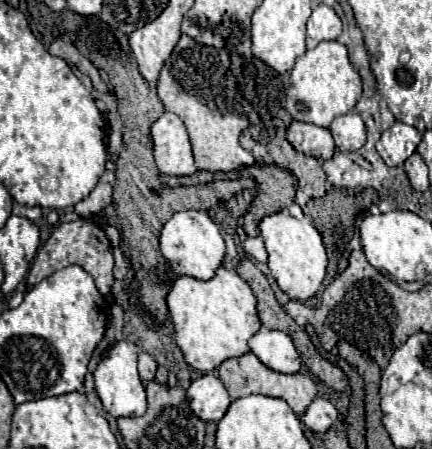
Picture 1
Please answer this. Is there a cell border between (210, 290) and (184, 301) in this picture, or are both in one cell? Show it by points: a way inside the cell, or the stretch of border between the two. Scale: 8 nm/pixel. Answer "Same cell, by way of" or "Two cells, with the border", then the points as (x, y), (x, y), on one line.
Same cell, by way of (197, 294)

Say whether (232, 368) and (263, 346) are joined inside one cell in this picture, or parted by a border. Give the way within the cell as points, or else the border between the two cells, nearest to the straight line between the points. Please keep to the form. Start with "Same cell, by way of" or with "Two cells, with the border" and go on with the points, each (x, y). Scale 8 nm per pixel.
Two cells, with the border (250, 351), (258, 357), (258, 360), (264, 366), (274, 370), (274, 372), (281, 372), (282, 374), (299, 373)

